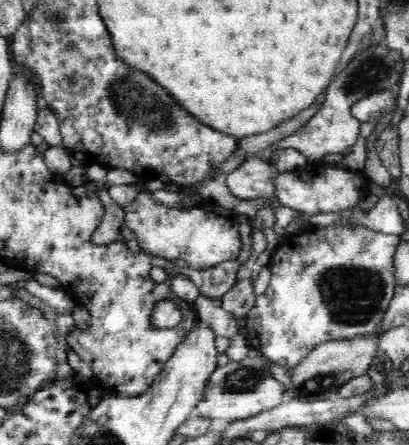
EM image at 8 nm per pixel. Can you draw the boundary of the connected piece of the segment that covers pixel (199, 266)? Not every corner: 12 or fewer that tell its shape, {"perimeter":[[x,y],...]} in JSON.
{"perimeter":[[148,190],[124,208],[142,252],[210,270],[242,252],[240,214],[176,210]]}

